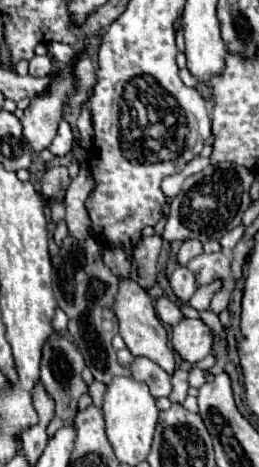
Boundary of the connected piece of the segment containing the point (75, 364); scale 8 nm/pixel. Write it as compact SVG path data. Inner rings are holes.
M53 332L53 334L47 338L47 342L45 342L45 346L43 346L43 356L41 356L41 382L43 382L45 390L47 390L47 394L49 394L49 396L53 398L53 402L55 402L55 418L53 418L53 420L49 422L49 426L47 426L49 438L53 438L53 434L55 434L61 426L69 426L69 424L75 420L75 416L77 416L77 412L79 412L77 402L79 402L79 398L81 398L83 394L89 392L87 382L81 378L83 368L85 368L85 360L83 360L83 354L79 352L79 348L69 340L67 334L57 334L57 332Z

